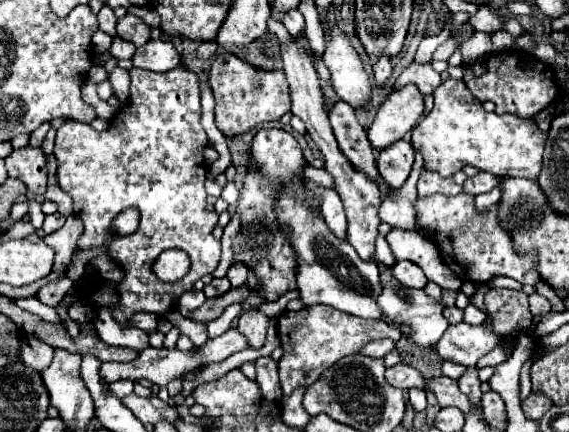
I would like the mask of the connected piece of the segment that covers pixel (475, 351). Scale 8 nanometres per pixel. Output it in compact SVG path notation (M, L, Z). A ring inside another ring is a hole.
M491 321L479 327L459 323L459 325L449 325L439 343L435 345L435 351L441 359L451 359L467 367L475 367L479 357L487 355L501 337L494 333Z

